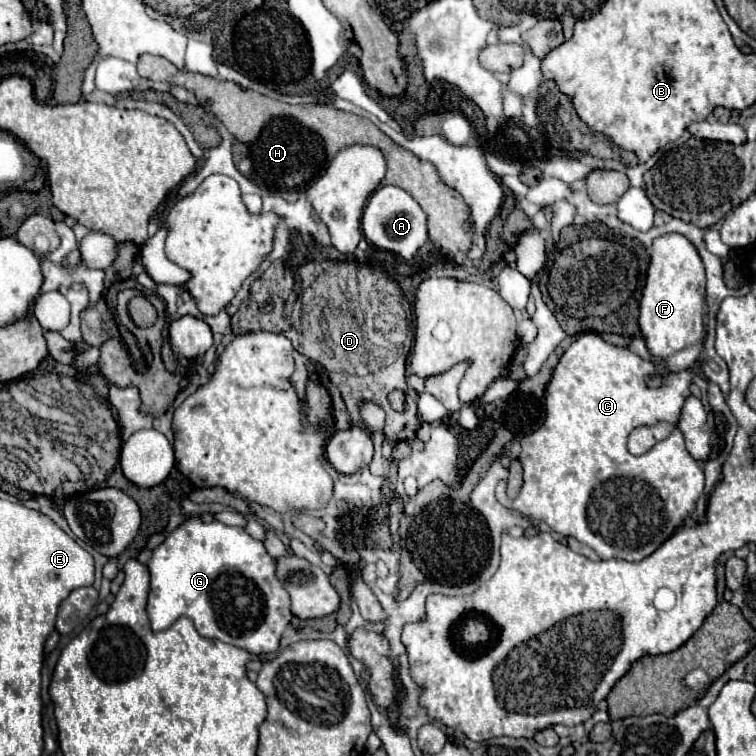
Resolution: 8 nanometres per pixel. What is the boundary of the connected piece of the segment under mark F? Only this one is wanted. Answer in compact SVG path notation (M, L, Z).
M676 233L654 239L638 325L650 355L660 359L664 373L688 371L698 363L706 337L706 319L706 275L696 247Z

